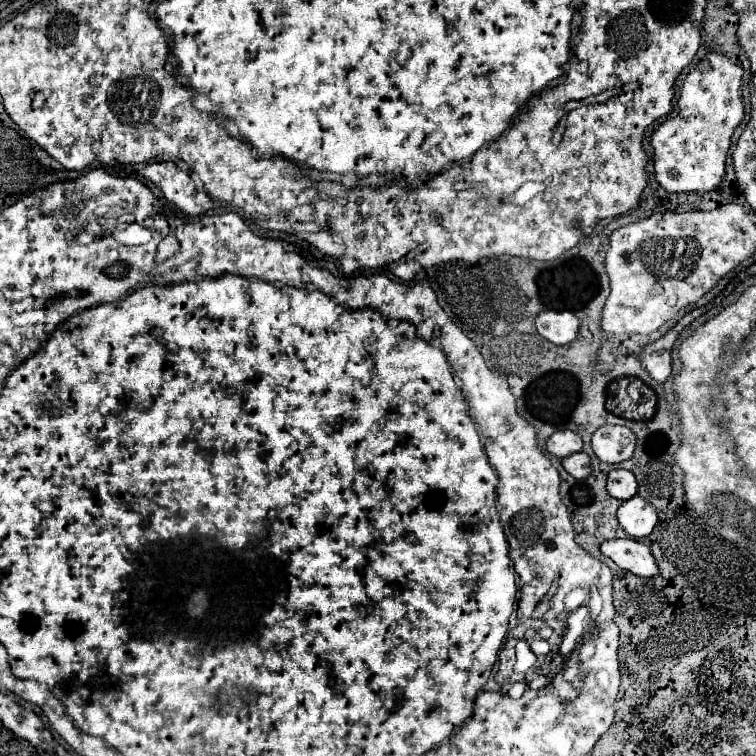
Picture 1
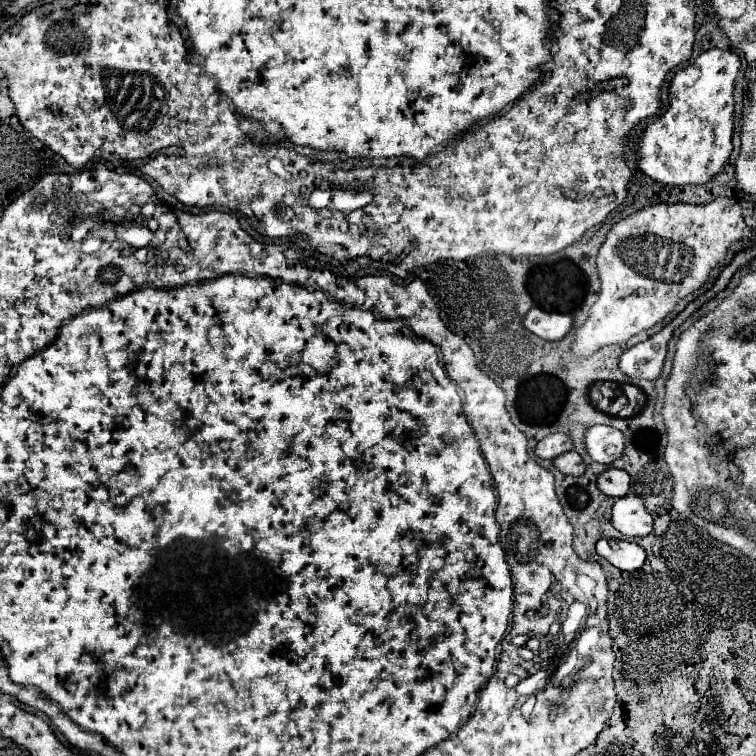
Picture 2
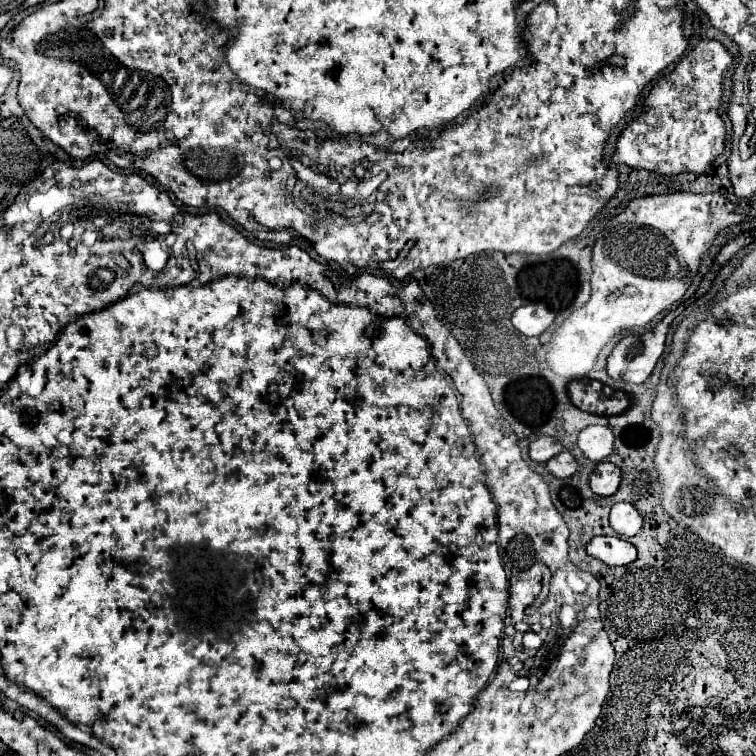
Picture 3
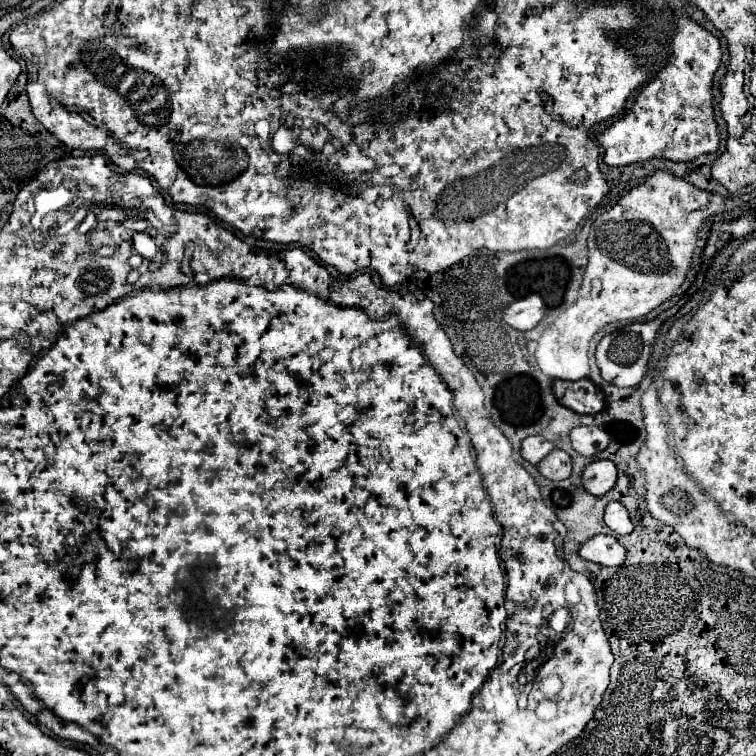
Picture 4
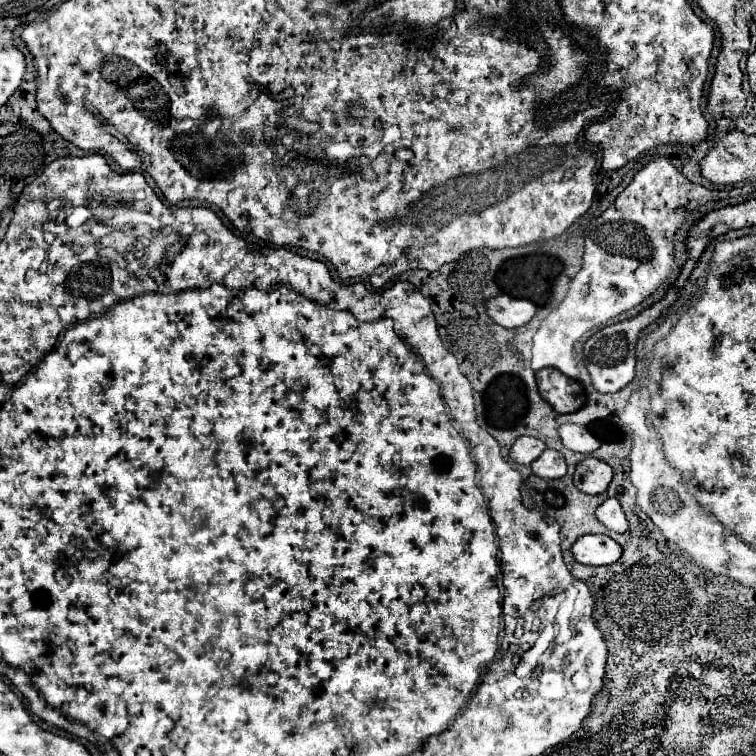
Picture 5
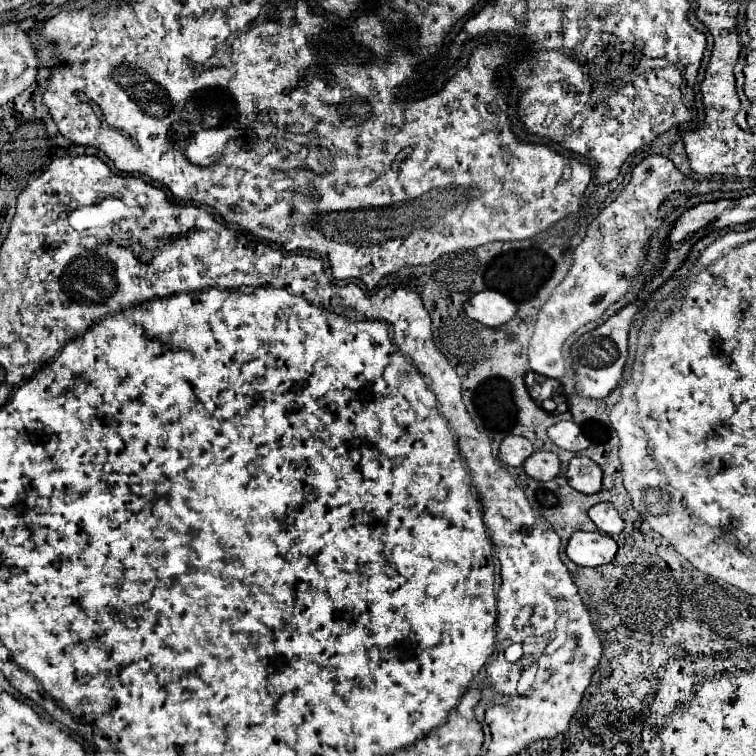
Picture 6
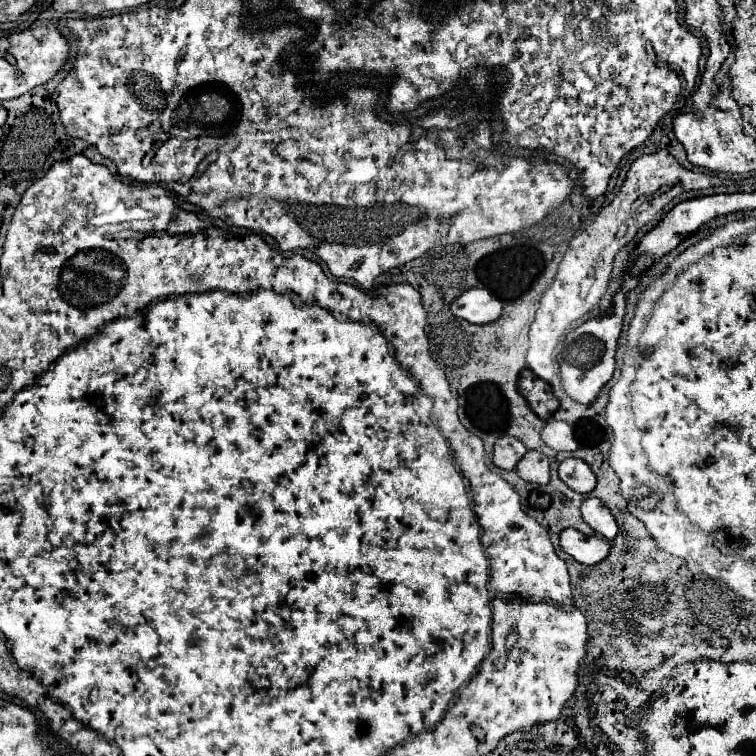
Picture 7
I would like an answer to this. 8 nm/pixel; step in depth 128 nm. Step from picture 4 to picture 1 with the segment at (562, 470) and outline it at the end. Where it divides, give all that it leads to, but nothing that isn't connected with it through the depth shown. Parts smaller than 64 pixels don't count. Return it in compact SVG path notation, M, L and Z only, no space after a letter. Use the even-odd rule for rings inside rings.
M576 452L576 454L566 456L566 458L562 460L562 466L564 466L564 470L566 470L570 476L574 476L576 480L584 480L584 478L588 478L590 472L592 472L592 468L590 468L590 458L588 458L588 454L584 454L584 452Z

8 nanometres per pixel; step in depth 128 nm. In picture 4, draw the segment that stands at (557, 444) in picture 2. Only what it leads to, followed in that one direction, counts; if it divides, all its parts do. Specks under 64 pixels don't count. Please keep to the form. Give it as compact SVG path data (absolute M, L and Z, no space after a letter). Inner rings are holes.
M530 436L528 440L524 440L520 454L530 464L540 464L540 460L544 460L552 450L554 444L550 440L544 440L542 436Z

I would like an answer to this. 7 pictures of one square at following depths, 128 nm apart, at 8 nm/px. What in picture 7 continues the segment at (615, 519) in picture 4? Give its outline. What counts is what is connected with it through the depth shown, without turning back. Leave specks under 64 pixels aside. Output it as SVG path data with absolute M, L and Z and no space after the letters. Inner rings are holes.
M598 498L584 500L580 514L594 528L596 534L600 534L608 540L612 540L618 534L618 524L616 524L612 512L608 510L608 506L602 500L598 500Z

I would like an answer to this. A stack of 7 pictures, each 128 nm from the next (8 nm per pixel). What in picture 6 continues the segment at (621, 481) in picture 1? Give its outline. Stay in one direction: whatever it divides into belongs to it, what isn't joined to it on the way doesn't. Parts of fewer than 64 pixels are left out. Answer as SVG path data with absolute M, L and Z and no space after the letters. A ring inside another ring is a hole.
M576 456L568 466L568 484L582 494L596 494L602 488L602 468L590 458Z

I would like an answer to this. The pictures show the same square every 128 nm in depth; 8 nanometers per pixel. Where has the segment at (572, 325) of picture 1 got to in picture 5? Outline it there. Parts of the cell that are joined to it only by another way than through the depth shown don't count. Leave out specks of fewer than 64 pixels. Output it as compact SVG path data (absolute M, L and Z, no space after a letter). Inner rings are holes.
M508 294L496 296L486 304L488 316L504 328L520 328L536 316L536 304L526 298L512 298Z

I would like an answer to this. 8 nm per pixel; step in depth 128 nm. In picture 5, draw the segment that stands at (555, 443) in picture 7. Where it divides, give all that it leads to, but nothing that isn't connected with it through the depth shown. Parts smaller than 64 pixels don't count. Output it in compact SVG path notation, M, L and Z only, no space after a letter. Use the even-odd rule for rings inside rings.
M564 424L558 428L558 434L562 438L562 444L572 452L592 454L600 446L600 442L588 432L588 428L578 424Z

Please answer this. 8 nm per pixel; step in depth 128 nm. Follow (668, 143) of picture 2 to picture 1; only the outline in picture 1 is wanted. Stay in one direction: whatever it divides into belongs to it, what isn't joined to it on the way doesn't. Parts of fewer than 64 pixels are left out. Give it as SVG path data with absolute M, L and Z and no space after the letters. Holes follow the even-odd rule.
M716 52L700 60L694 66L694 70L686 76L678 98L678 116L660 124L650 138L650 144L654 148L654 176L662 188L670 192L710 192L720 184L724 176L726 154L730 150L732 134L736 126L744 120L744 102L740 86L742 86L742 68Z

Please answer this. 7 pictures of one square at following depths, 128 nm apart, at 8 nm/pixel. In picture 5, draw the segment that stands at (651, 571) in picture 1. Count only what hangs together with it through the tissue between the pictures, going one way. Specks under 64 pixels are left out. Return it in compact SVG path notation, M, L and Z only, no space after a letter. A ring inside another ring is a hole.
M582 536L574 546L572 546L574 560L580 564L588 566L602 566L602 564L612 564L618 562L622 556L622 548L616 540L610 536Z

